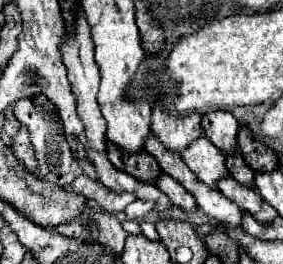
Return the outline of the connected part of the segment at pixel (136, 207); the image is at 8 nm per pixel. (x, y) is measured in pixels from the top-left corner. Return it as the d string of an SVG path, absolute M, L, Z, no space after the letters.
M140 200L132 202L132 204L124 210L124 214L126 214L128 220L142 220L148 212L152 212L152 202L140 202Z

